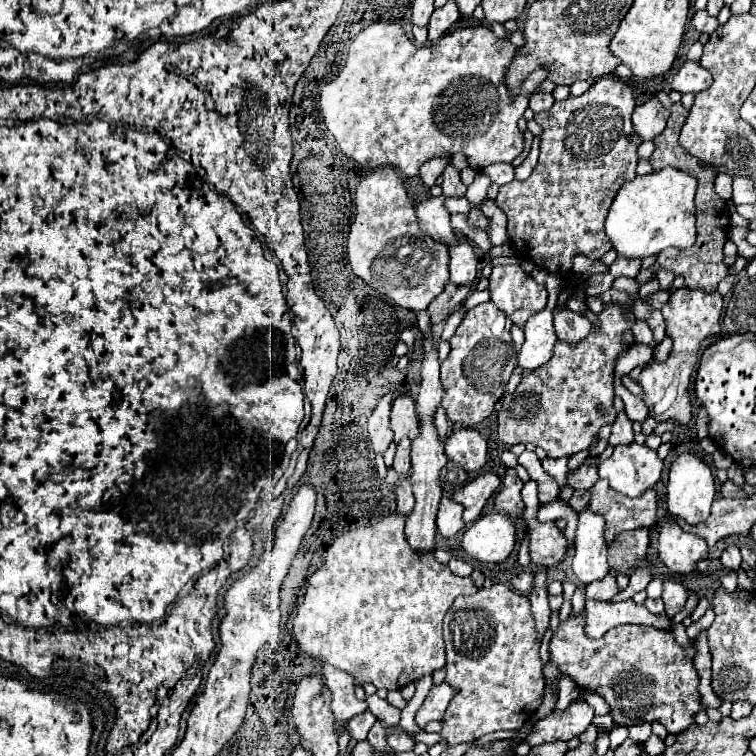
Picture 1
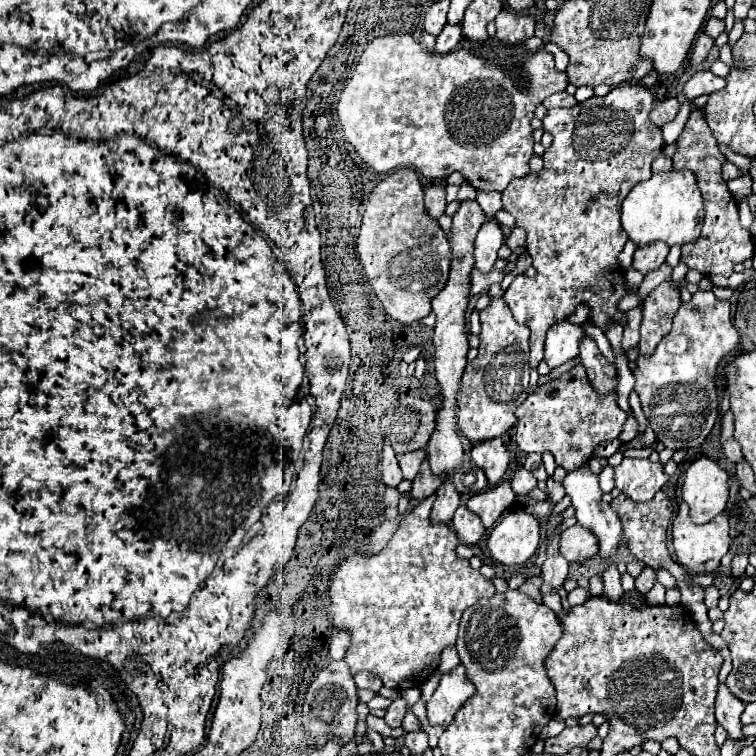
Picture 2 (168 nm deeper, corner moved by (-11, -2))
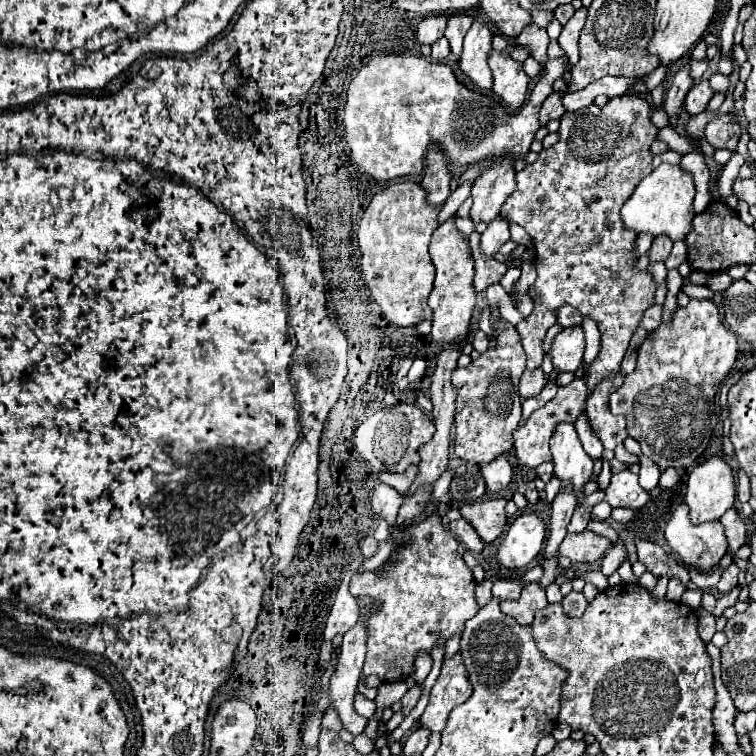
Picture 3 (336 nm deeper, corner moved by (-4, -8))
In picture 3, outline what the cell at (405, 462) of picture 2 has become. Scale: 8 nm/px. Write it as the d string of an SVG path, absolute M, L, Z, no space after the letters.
M409 466L409 470L405 470L403 474L389 474L389 472L381 472L381 474L379 474L379 480L381 480L383 484L387 484L387 486L393 486L399 494L407 496L409 486L413 484L415 476L417 476L417 466Z

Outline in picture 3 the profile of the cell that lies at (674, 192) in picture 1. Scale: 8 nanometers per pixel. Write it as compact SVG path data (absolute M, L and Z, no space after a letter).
M661 164L655 168L647 178L639 182L633 196L625 206L621 208L621 218L625 222L625 228L633 232L649 232L649 234L665 234L673 242L685 240L685 236L693 230L691 222L695 218L693 212L693 198L695 198L695 184L693 174L685 172L681 166L673 164Z

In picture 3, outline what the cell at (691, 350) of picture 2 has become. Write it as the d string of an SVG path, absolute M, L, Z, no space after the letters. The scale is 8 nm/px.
M689 300L687 306L677 308L671 322L661 324L637 350L637 368L633 374L627 374L623 384L609 396L609 408L613 414L627 418L629 436L639 442L641 452L655 462L661 472L667 468L687 468L705 452L719 418L715 396L731 372L737 354L737 338L723 326L719 310L711 300Z

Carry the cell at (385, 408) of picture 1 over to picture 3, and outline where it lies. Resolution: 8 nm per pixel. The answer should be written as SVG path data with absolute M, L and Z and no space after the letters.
M377 482L373 496L371 496L371 512L385 518L387 524L393 526L401 502L403 502L403 496L397 494L397 490L385 486L383 482Z

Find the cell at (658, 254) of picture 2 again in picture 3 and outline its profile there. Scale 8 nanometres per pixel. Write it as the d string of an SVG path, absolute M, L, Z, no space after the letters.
M663 234L657 236L655 242L653 242L653 246L651 246L651 250L649 250L649 258L651 258L651 262L665 260L665 258L669 256L669 252L671 252L671 246L673 246L673 242L671 242L669 236L663 236Z

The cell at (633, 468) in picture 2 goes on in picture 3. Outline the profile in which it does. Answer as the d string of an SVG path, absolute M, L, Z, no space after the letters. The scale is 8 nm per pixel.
M627 468L615 476L611 476L611 484L605 490L605 502L613 508L643 508L649 502L647 490L639 486L637 474L629 472Z

